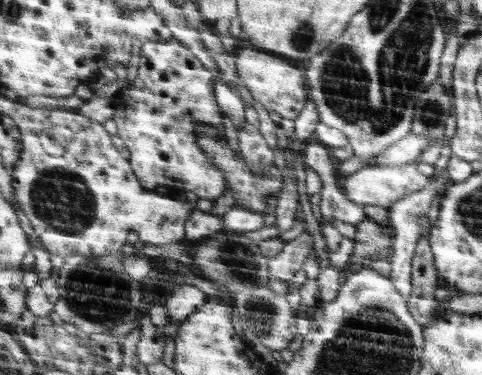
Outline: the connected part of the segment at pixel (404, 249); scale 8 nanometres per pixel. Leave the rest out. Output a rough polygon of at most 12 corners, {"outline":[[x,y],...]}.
{"outline":[[447,170],[393,203],[389,278],[411,294],[411,263],[419,221],[446,190]]}

